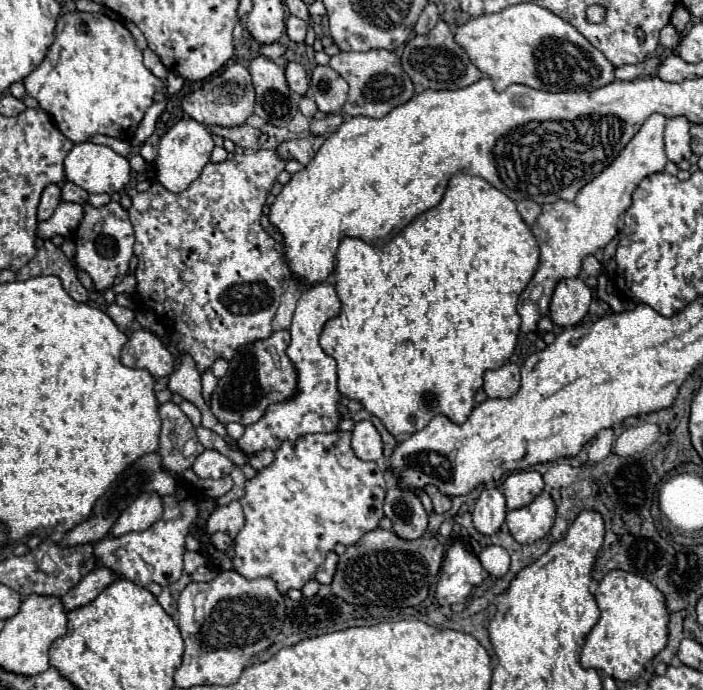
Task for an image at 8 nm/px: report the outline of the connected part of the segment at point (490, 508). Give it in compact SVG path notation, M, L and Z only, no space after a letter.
M489 487L475 501L473 525L475 525L475 529L479 533L493 535L503 525L505 515L507 515L507 507L505 507L503 493L499 489L495 489L495 487Z

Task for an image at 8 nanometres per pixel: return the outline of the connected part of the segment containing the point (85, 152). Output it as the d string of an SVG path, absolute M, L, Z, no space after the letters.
M91 141L75 145L67 153L63 165L65 165L65 177L71 183L85 189L87 193L109 193L111 195L115 191L121 191L131 179L131 167L129 167L129 161L125 157L117 155L107 145L97 145L97 143L91 143Z

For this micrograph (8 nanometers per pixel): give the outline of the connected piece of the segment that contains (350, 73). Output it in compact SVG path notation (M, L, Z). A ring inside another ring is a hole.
M371 49L367 53L347 53L341 51L339 55L331 57L329 67L335 69L347 83L349 83L349 97L343 107L343 113L355 117L355 115L367 115L367 117L383 117L393 107L403 105L413 97L413 83L403 71L399 59L395 53L385 49Z

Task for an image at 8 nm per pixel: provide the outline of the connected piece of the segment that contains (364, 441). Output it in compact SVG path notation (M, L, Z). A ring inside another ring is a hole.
M359 421L353 429L353 449L363 461L381 461L383 459L383 441L379 431L371 421Z

